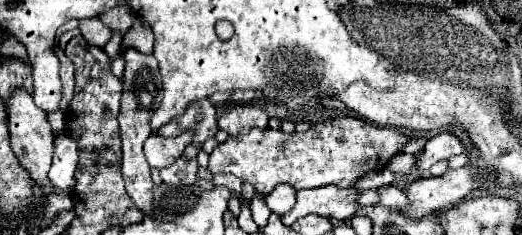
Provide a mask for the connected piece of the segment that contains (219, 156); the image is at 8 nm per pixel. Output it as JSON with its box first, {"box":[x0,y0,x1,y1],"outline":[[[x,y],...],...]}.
{"box":[209,116,407,194],"outline":[[[343,116],[343,118],[335,118],[335,120],[327,120],[321,124],[313,124],[311,130],[299,134],[285,134],[283,130],[251,130],[245,136],[229,136],[225,144],[219,144],[209,158],[209,170],[211,174],[219,174],[219,172],[227,172],[233,174],[241,180],[247,180],[255,186],[255,190],[259,190],[259,194],[269,194],[277,184],[289,184],[295,190],[301,188],[319,188],[319,186],[327,186],[327,184],[335,184],[339,188],[349,188],[353,186],[363,174],[371,172],[371,170],[379,170],[383,168],[407,142],[405,134],[399,134],[395,128],[381,128],[375,126],[371,122],[353,118],[353,116]]]}

